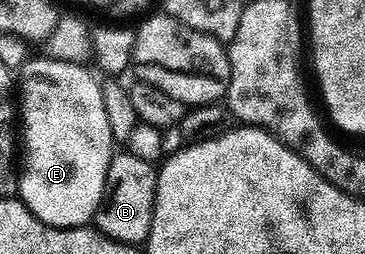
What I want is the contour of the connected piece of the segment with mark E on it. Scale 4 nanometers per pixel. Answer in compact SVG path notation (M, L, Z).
M46 58L28 59L27 63L17 72L17 120L23 123L21 128L21 167L17 172L17 196L23 201L23 205L37 217L54 228L82 228L90 225L95 219L95 211L101 202L101 194L105 184L105 174L109 170L109 162L113 155L113 141L109 130L109 120L105 118L105 104L100 100L100 81L94 80L83 64L70 64L69 62L57 62Z

